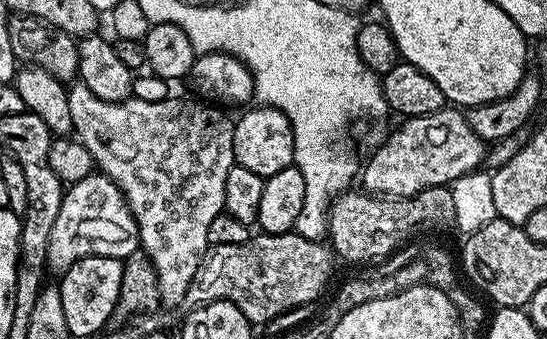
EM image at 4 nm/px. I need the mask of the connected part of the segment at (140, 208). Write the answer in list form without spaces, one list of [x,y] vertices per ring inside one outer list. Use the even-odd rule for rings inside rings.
[[[76,83],[68,89],[68,99],[70,101],[70,119],[72,120],[72,133],[77,141],[81,141],[86,147],[86,151],[90,151],[92,156],[92,164],[104,176],[117,185],[122,191],[122,195],[126,199],[126,203],[130,207],[130,211],[134,215],[134,219],[138,223],[138,231],[140,232],[140,248],[144,250],[144,254],[150,259],[150,263],[154,263],[154,271],[158,271],[158,285],[160,287],[160,300],[165,306],[167,305],[184,305],[190,283],[194,279],[194,271],[198,271],[198,267],[202,263],[205,253],[208,252],[210,246],[208,236],[210,235],[210,223],[219,213],[224,212],[224,196],[226,195],[226,175],[230,171],[230,167],[234,164],[236,156],[232,150],[234,143],[234,135],[232,127],[233,118],[227,117],[223,108],[217,107],[211,103],[205,103],[200,99],[191,99],[187,101],[184,97],[175,97],[169,95],[164,101],[160,102],[144,102],[137,99],[129,99],[127,101],[107,101],[106,99],[98,99],[98,95],[94,95],[94,91],[90,91],[90,87]]]

